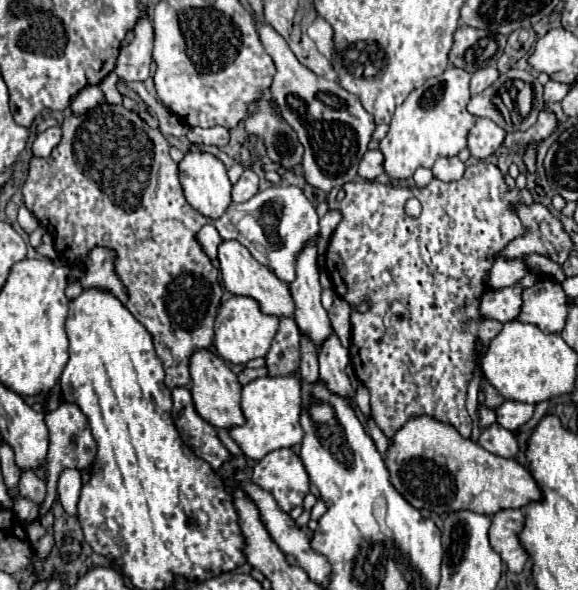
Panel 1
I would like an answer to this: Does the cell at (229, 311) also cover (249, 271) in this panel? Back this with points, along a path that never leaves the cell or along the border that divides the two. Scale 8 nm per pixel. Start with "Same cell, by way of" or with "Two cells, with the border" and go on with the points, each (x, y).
Two cells, with the border (233, 295), (253, 298), (258, 302), (260, 310), (264, 314), (276, 316), (279, 319)

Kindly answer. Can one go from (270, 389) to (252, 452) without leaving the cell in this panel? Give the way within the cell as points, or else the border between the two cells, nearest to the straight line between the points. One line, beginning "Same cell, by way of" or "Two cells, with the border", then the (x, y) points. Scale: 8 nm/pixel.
Same cell, by way of (279, 389), (265, 435)

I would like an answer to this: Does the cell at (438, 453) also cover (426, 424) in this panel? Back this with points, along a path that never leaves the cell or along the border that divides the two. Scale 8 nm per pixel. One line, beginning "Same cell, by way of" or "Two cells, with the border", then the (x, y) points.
Same cell, by way of (428, 439)

